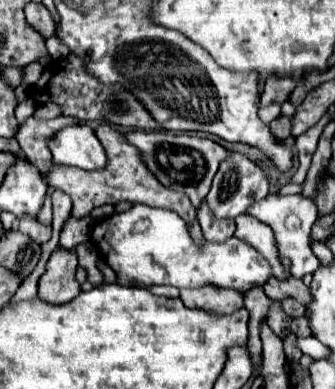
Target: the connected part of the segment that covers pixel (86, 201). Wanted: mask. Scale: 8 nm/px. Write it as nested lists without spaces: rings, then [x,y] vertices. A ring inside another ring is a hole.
[[[100,125],[96,129],[96,137],[100,141],[106,156],[108,165],[102,171],[82,171],[78,167],[62,167],[62,165],[50,165],[50,171],[46,173],[46,183],[48,187],[60,189],[72,199],[72,217],[80,219],[90,215],[94,207],[100,207],[104,203],[120,203],[120,201],[130,201],[130,203],[144,203],[150,207],[164,207],[170,211],[176,211],[186,223],[196,221],[196,209],[192,207],[190,199],[184,193],[166,189],[156,181],[156,177],[146,169],[146,165],[140,159],[138,149],[134,145],[126,143],[124,137],[112,129],[110,125]]]

